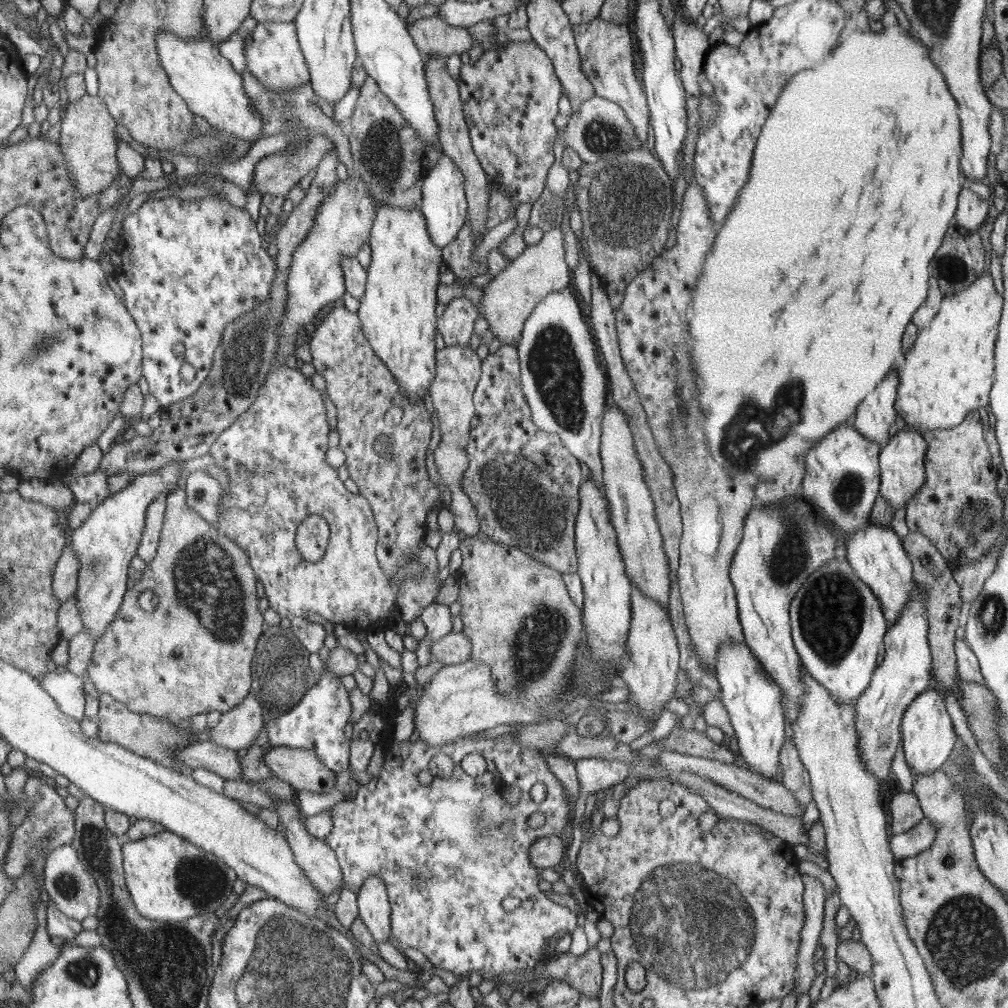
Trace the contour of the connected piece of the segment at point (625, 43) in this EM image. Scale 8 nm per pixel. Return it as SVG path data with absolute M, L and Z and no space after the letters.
M598 16L590 22L574 25L573 35L580 55L580 70L589 78L595 95L616 102L626 113L641 146L646 145L648 136L649 107L642 84L634 75L633 27L604 20Z

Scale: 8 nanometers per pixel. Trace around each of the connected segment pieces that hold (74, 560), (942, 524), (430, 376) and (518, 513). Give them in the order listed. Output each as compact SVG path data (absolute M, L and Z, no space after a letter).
M68 547L56 565L53 575L53 591L60 603L67 601L77 592L79 558Z
M976 410L970 412L958 426L936 431L936 440L934 440L934 431L930 431L930 434L928 431L922 432L930 446L932 442L938 442L944 448L936 448L940 450L938 456L934 454L936 464L925 463L926 480L915 496L907 502L905 521L911 533L921 533L932 541L932 544L943 554L946 562L958 556L958 552L966 546L966 542L972 542L970 532L982 532L990 524L990 520L994 524L1000 522L1004 512L1004 499L996 491L997 469L991 463L983 430L984 423Z
M386 205L376 211L368 240L371 262L365 270L367 282L358 315L371 347L399 381L400 392L410 400L424 400L436 374L434 310L443 252L431 239L427 217L420 209Z
M501 344L496 352L488 354L488 356L483 360L482 374L473 395L475 415L471 420L471 431L467 447L465 448L465 453L468 457L468 466L463 472L461 487L464 494L469 496L469 499L477 509L477 515L479 516L480 521L480 531L487 537L490 537L492 541L522 549L522 552L528 553L537 561L547 564L562 574L576 573L579 565L577 564L577 552L575 547L575 524L579 514L580 488L582 487L580 484L580 480L582 480L582 474L580 473L580 470L582 470L580 467L580 460L571 452L571 449L563 444L561 437L547 435L537 428L535 421L533 420L532 408L527 404L526 394L523 392L521 381L522 372L519 364L519 351L518 348L514 347L514 345Z

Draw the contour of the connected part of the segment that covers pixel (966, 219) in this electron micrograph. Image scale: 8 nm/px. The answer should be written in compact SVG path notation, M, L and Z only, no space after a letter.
M964 186L959 191L955 218L960 226L976 231L988 216L988 201Z

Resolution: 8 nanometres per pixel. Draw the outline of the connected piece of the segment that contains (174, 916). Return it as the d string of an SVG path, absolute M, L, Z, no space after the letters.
M166 829L156 835L142 837L140 840L123 839L123 868L126 870L127 888L139 913L150 920L181 923L204 913L213 913L232 892L235 869L228 867L214 853L205 852L188 838L181 837Z

